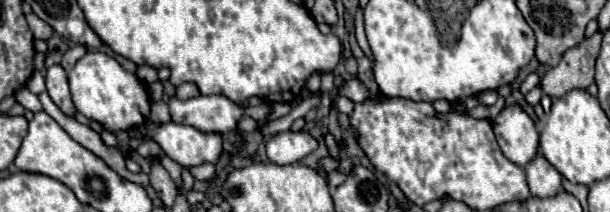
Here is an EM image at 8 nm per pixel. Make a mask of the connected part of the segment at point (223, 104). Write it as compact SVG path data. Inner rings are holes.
M197 96L189 100L173 98L169 102L173 122L193 126L207 134L229 134L237 130L243 118L265 120L269 106L241 106L225 96Z

